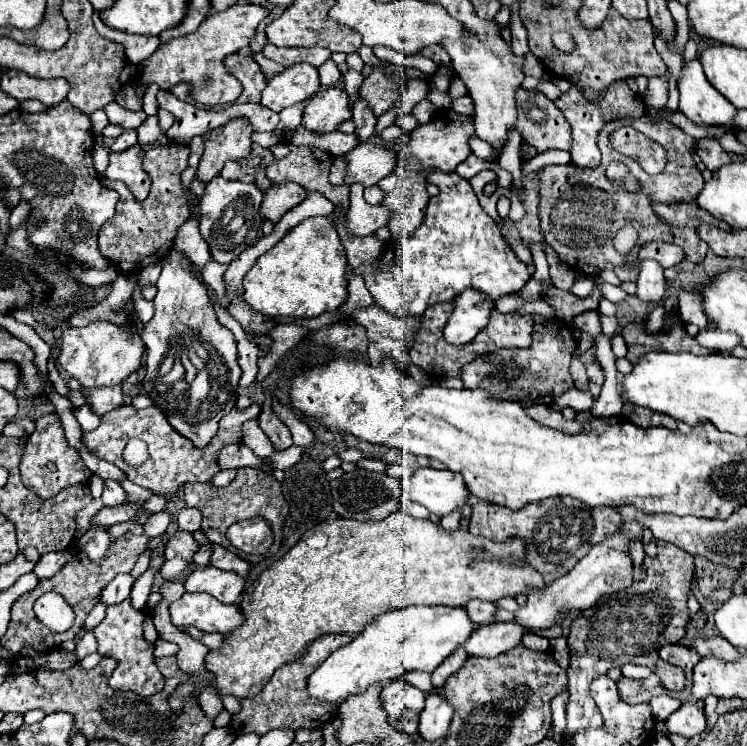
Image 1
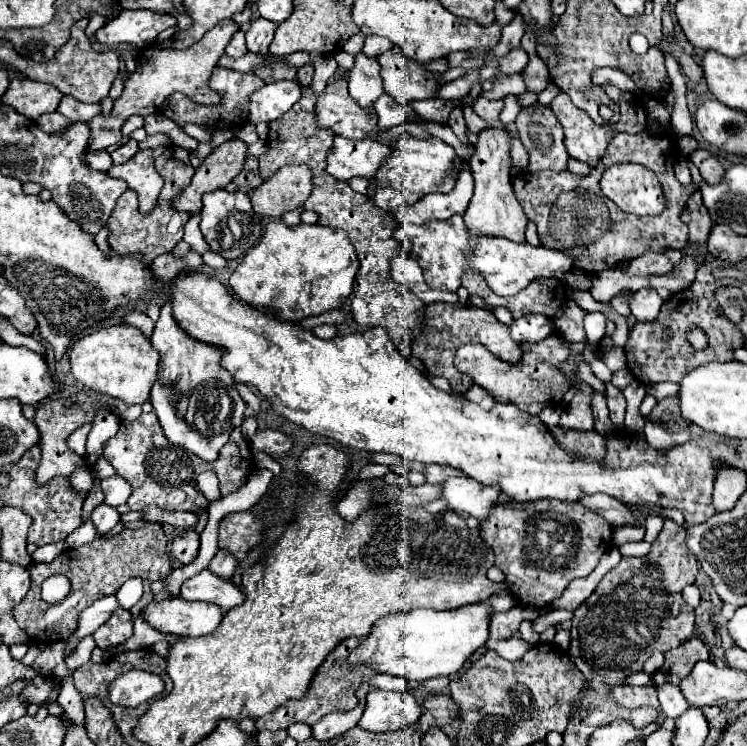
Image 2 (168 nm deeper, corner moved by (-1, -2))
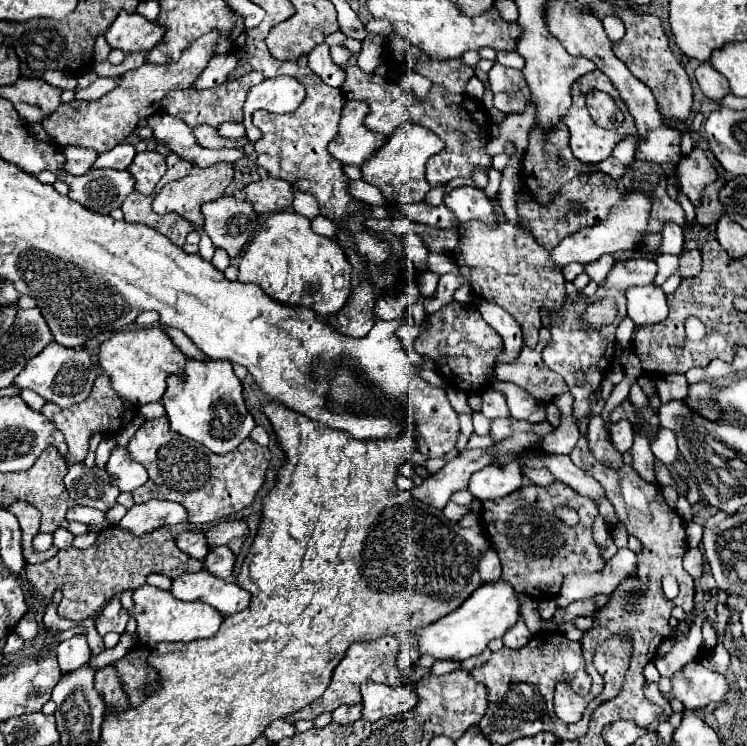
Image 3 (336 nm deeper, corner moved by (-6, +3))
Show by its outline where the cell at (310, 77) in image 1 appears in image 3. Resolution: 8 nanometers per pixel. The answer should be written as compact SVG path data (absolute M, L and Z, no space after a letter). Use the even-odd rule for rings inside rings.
M291 76L267 78L261 84L253 86L247 96L247 102L243 106L243 112L245 112L243 124L247 128L247 138L251 142L257 142L261 138L259 136L261 132L251 122L251 114L255 110L287 114L287 112L295 112L303 100L305 100L305 88Z

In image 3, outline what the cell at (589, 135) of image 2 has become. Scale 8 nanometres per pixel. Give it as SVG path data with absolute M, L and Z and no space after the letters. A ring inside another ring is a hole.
M593 70L593 72L589 72L589 74L581 76L581 78L573 84L573 92L571 92L571 94L573 94L573 106L571 106L569 114L563 118L563 124L567 126L567 130L569 130L569 134L571 134L571 152L573 152L575 158L581 160L583 164L597 164L597 162L609 158L611 152L613 152L613 148L615 148L623 138L635 134L635 124L633 124L631 114L627 112L627 108L625 108L625 112L623 112L625 120L623 120L623 124L621 124L617 130L603 130L603 128L599 128L599 126L591 120L591 116L589 116L589 112L587 112L587 108L585 108L585 94L587 94L591 88L605 88L605 86L603 86L605 82L607 82L607 78L605 78L599 70Z

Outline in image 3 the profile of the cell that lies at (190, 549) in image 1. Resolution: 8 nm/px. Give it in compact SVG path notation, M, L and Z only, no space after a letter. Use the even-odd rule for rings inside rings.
M181 532L177 536L177 546L189 554L191 558L199 558L203 560L209 552L209 546L207 546L207 540L205 540L205 534L203 532Z

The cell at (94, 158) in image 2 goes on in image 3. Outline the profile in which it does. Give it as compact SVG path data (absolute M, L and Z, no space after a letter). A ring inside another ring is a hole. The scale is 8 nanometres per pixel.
M63 146L61 154L65 156L63 170L73 176L83 176L89 172L93 162L97 160L97 152L91 148L79 148L79 146Z

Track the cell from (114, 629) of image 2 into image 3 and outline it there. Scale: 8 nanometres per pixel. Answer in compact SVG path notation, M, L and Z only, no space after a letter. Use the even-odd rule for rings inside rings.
M113 598L109 604L105 604L105 608L99 612L97 620L95 620L95 628L97 632L103 636L107 632L125 632L125 626L129 622L129 612L123 608L119 598Z

